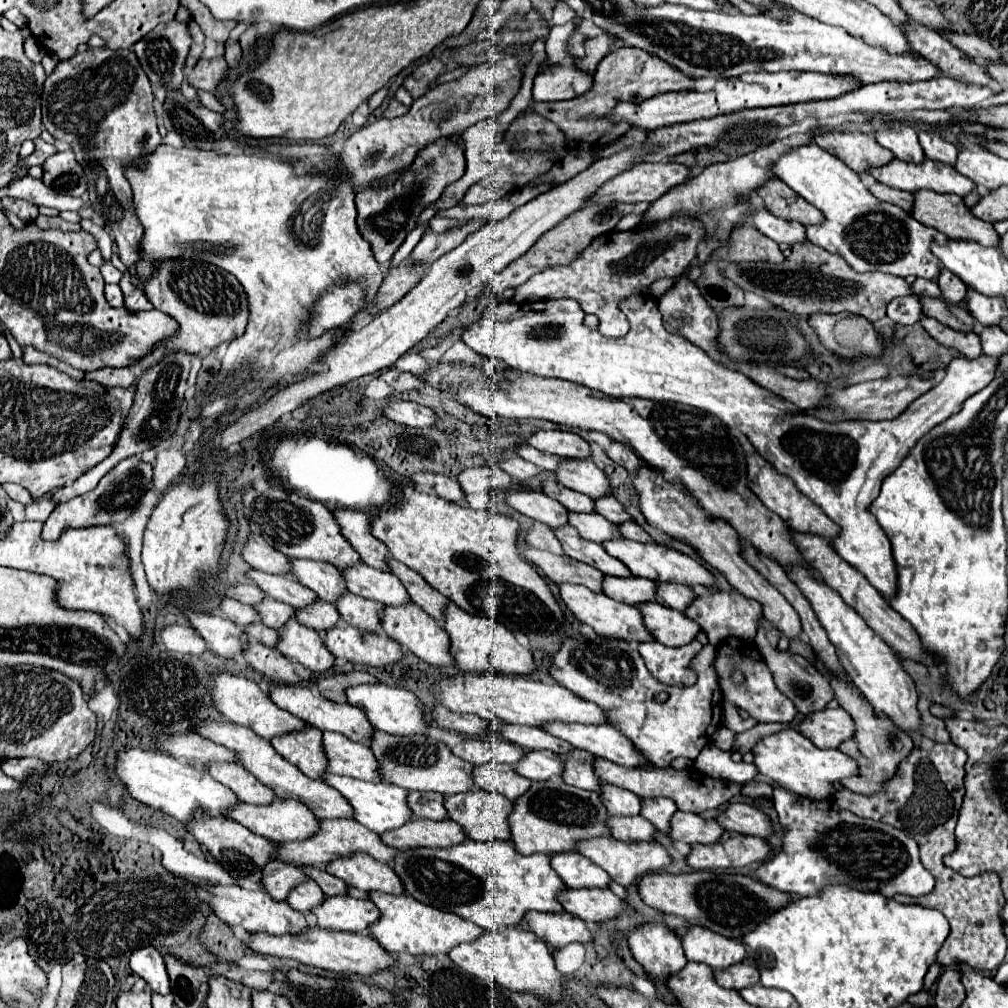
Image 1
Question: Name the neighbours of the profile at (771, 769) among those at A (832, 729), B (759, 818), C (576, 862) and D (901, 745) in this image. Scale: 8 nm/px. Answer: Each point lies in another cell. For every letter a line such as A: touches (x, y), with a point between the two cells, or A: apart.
A: touches (814, 743)
B: apart
C: apart
D: touches (854, 760)

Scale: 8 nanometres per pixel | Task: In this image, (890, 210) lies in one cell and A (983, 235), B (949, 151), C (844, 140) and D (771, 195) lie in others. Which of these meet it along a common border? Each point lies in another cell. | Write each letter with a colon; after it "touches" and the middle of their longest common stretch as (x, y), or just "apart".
A: touches (929, 226)
B: apart
C: touches (837, 158)
D: touches (804, 200)

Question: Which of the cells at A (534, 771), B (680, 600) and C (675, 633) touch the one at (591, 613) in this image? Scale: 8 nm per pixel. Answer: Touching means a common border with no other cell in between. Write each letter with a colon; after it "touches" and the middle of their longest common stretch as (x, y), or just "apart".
A: apart
B: apart
C: touches (644, 624)

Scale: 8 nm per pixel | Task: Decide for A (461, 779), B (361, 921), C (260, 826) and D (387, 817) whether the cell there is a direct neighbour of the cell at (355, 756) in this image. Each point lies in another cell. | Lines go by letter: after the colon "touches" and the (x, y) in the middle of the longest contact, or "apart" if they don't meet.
A: touches (377, 762)
B: apart
C: apart
D: touches (354, 777)

